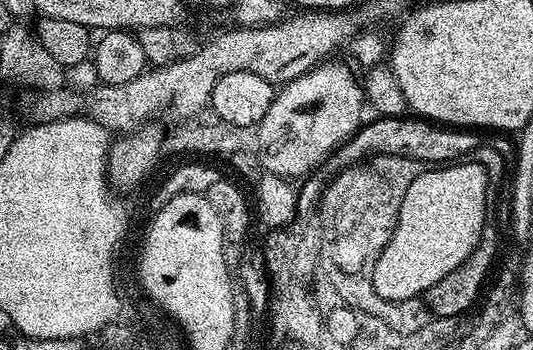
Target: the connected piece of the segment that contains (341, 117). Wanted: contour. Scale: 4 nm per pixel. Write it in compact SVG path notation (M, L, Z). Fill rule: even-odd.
M326 61L311 68L307 73L295 77L284 84L274 94L271 109L263 113L263 121L256 126L256 155L262 168L270 175L282 175L290 181L300 180L317 170L326 162L329 154L336 152L341 144L362 126L361 107L363 108L363 87L345 67L332 67L332 62Z

